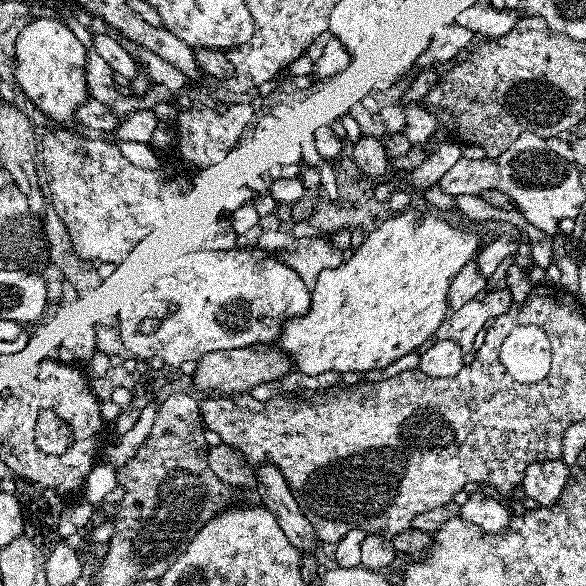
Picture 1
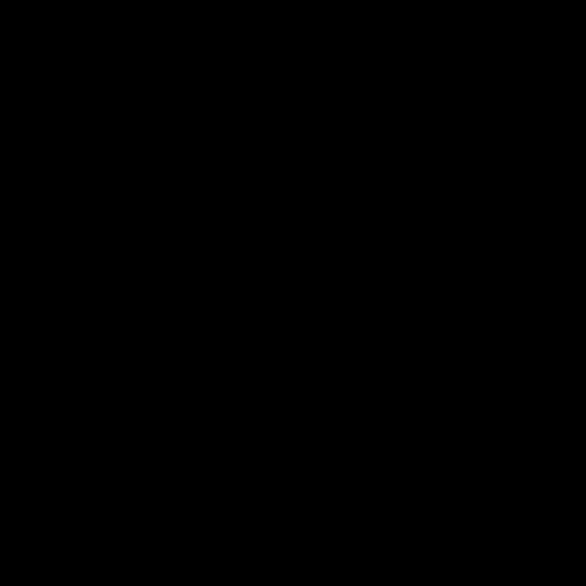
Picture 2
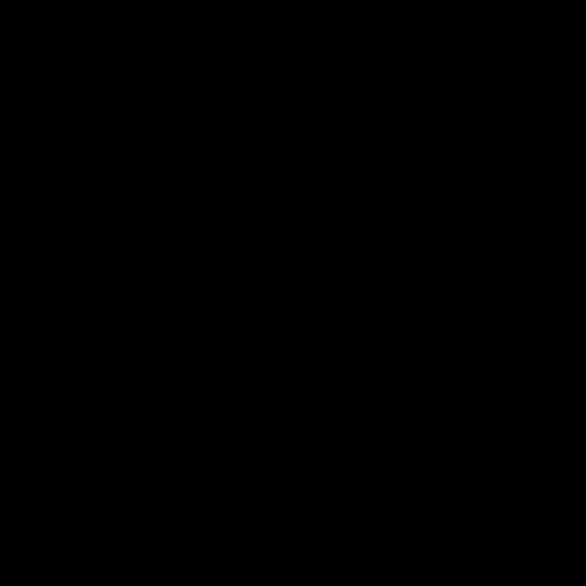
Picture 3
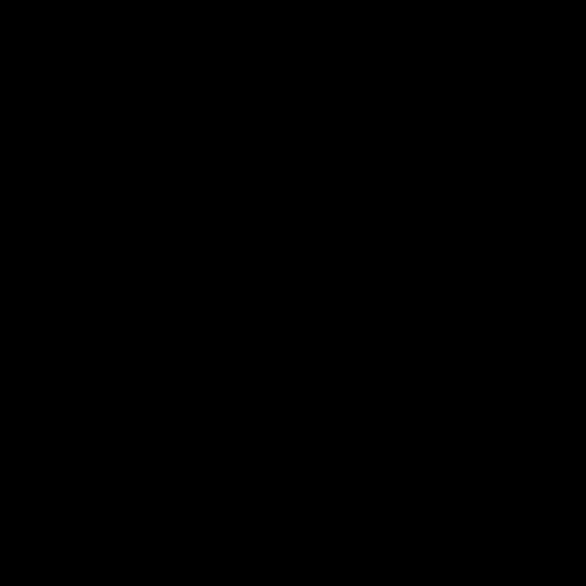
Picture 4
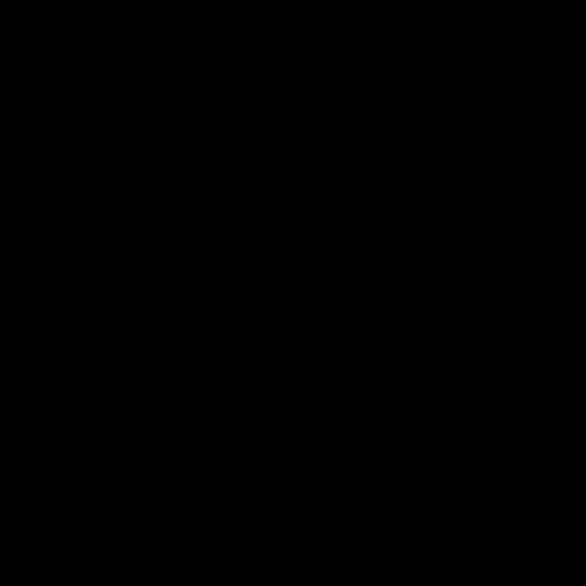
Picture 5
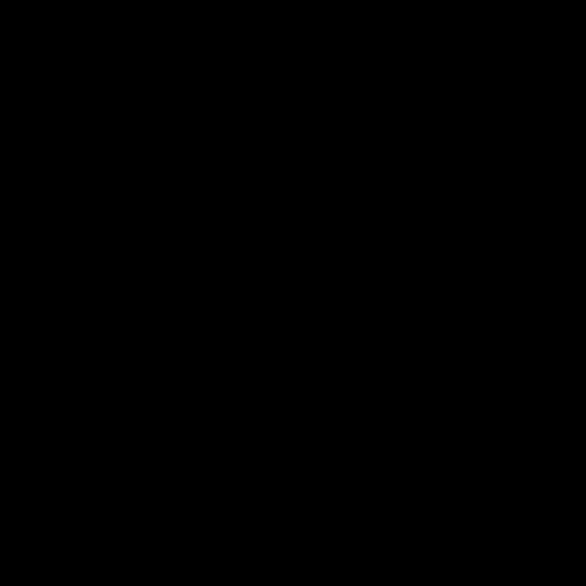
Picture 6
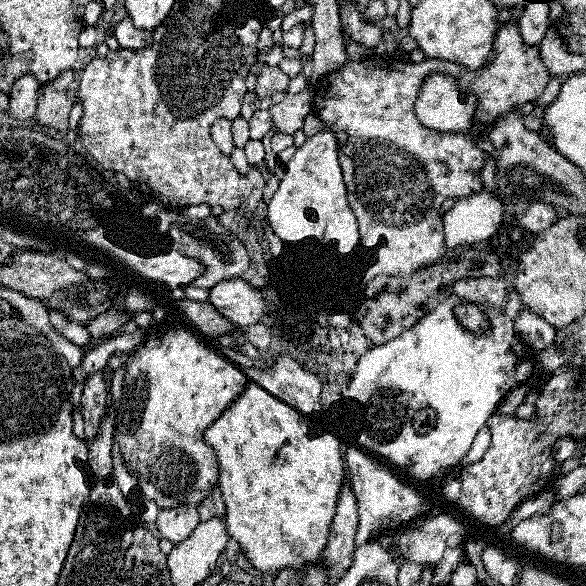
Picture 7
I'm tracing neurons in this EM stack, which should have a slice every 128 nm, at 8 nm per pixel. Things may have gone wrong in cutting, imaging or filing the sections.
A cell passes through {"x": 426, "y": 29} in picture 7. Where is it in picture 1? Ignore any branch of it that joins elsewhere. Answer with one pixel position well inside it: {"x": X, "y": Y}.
{"x": 47, "y": 55}

